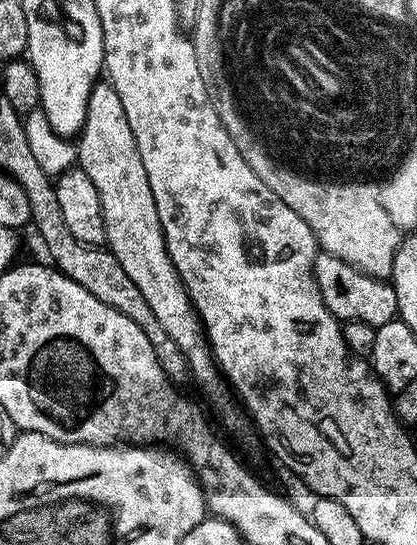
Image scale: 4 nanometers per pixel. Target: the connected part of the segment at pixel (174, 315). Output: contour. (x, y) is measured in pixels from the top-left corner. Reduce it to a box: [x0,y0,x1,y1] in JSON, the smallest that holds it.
[78,82,246,432]

